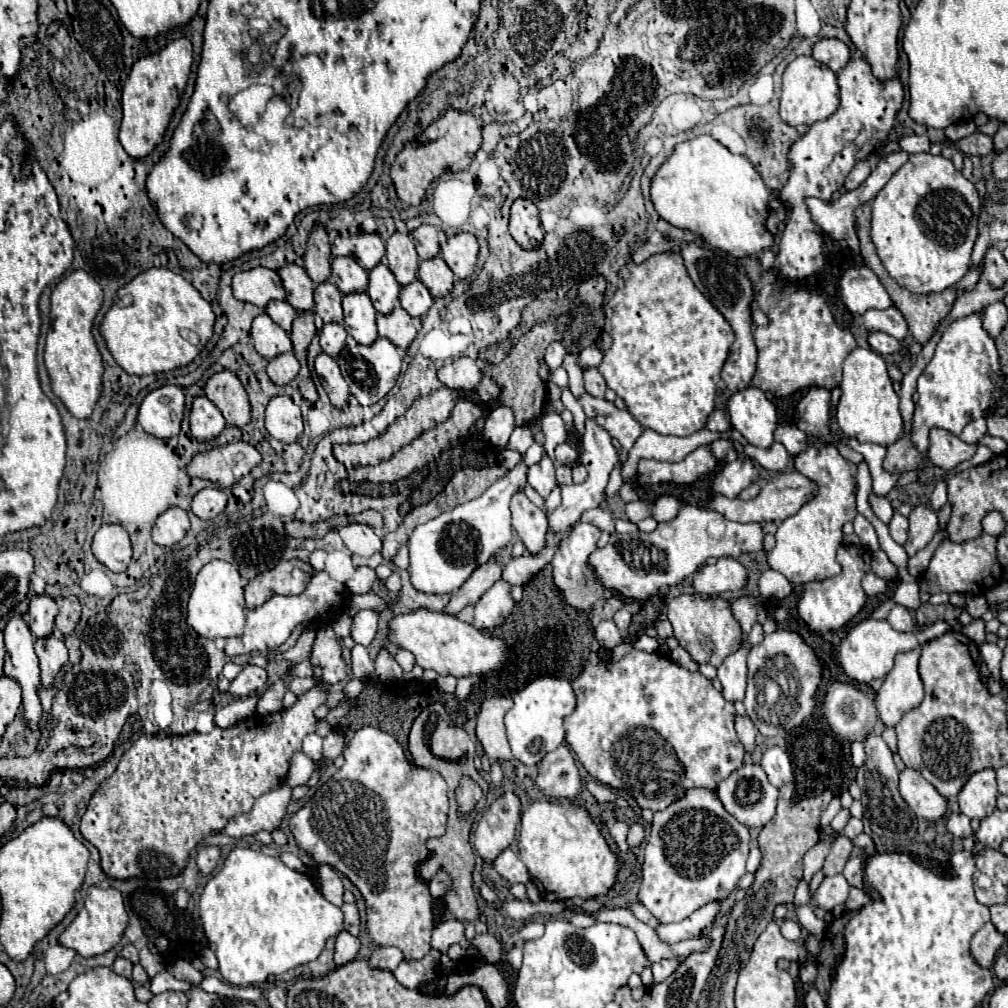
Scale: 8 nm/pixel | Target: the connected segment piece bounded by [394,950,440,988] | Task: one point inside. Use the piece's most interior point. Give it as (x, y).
(410, 974)

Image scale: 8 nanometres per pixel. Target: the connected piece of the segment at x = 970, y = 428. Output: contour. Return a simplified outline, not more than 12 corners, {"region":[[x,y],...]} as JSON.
{"region":[[984,418],[972,420],[960,440],[976,444],[986,434]]}

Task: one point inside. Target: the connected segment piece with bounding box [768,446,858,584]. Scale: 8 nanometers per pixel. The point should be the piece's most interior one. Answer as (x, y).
(806, 544)

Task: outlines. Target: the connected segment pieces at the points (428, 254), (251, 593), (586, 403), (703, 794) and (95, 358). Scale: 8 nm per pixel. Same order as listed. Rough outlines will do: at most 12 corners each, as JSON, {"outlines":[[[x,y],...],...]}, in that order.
{"outlines":[[[422,224],[412,232],[420,260],[440,254],[440,232]],[[302,560],[280,562],[244,588],[246,606],[276,594],[298,596],[314,568]],[[584,394],[580,404],[620,442],[622,462],[644,428],[628,410]],[[714,790],[654,814],[638,902],[662,924],[726,900],[750,832]],[[76,270],[52,290],[44,362],[72,416],[100,398],[92,324],[104,292]]]}

